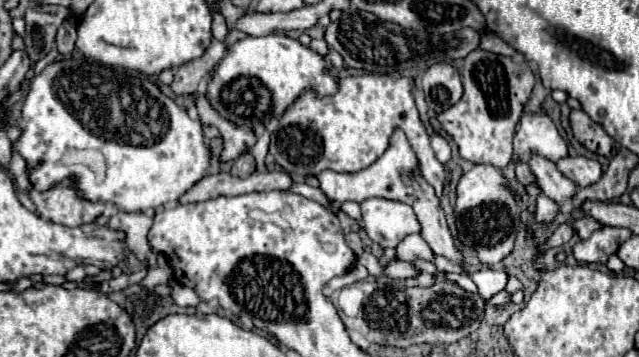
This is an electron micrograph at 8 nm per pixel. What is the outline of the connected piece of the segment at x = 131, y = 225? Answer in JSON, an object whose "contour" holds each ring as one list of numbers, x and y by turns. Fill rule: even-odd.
{"contour":[[118,211,116,215,112,215,108,227,114,229,114,231,124,231,126,249,132,251,142,265,148,265,148,267,154,265,156,253,150,249,150,245,146,241,146,235,148,235,148,231,152,227,152,219,150,217,146,217,144,213]]}

